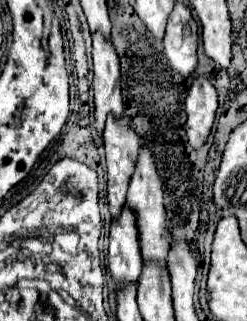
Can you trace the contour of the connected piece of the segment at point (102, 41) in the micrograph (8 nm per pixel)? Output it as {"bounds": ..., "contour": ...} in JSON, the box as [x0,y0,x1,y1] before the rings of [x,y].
{"bounds":[93,32,123,132],"contour":[[[93,32],[93,66],[95,66],[95,78],[93,78],[95,126],[97,132],[103,132],[107,114],[115,114],[117,118],[123,114],[123,100],[121,100],[121,80],[119,80],[119,56],[115,52],[111,38],[103,36],[101,32]]]}

